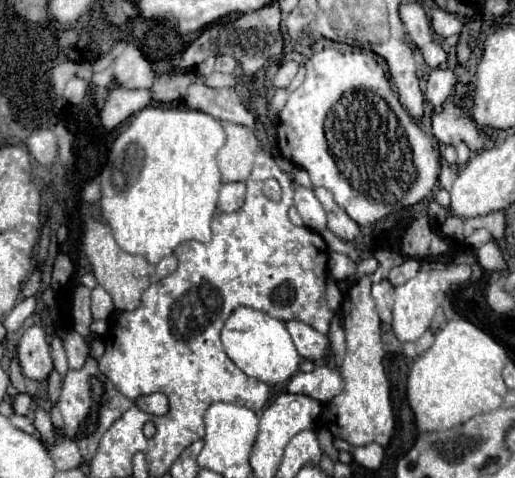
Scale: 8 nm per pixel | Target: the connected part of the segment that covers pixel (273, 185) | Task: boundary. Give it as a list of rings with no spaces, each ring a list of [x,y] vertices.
[[[274,177],[266,179],[264,185],[262,185],[262,193],[264,193],[268,199],[272,199],[272,201],[280,201],[280,199],[282,199],[282,187],[280,187],[280,181],[274,179]]]

